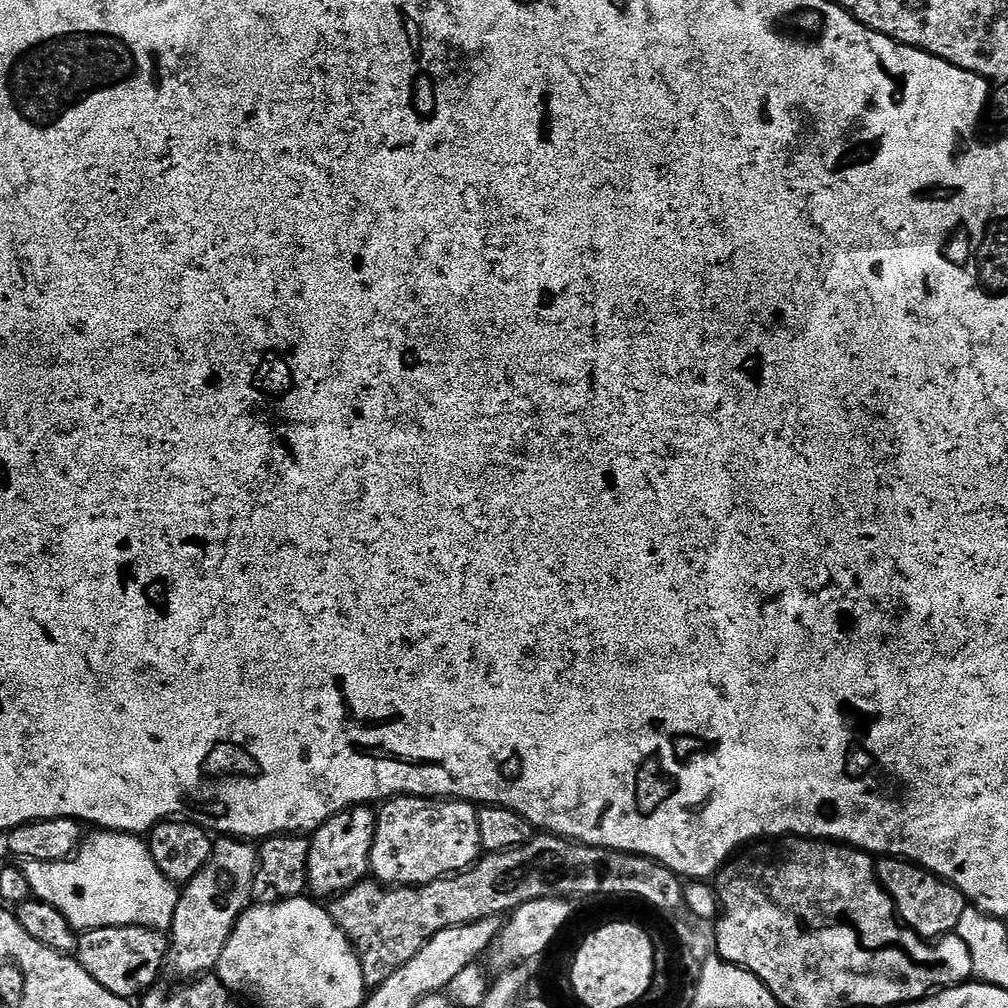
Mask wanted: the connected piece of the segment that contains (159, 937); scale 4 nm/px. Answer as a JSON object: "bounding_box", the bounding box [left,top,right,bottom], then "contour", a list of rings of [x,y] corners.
{"bounding_box":[74,926,170,1002],"contour":[[[142,926],[89,928],[79,937],[74,953],[81,966],[110,994],[132,1002],[150,988],[157,987],[160,971],[170,956],[170,940],[161,929]]]}

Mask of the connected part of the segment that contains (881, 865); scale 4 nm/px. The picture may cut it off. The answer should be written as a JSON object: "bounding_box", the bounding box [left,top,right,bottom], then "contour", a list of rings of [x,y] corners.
{"bounding_box":[876,856,970,942],"contour":[[[898,856],[877,859],[876,877],[890,894],[896,907],[896,915],[923,940],[935,942],[942,936],[955,933],[958,922],[962,922],[962,914],[970,906],[968,899],[954,885],[946,883],[932,872],[927,872],[925,868],[919,868],[910,860],[901,860]]]}

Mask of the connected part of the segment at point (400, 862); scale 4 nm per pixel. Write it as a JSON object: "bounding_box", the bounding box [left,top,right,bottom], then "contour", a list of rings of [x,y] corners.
{"bounding_box":[370,796,482,886],"contour":[[[393,796],[383,801],[376,818],[370,872],[385,886],[429,884],[471,868],[482,855],[477,805],[466,800]]]}

